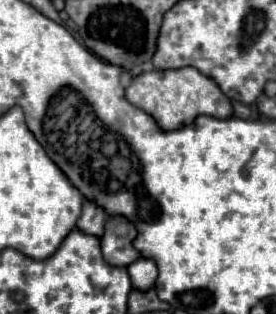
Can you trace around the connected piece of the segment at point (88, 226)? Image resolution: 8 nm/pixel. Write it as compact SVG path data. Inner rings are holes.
M84 200L82 204L82 214L78 218L78 228L86 234L94 234L94 236L102 236L104 232L104 222L106 222L106 212L104 208L100 208L96 202L92 200Z

